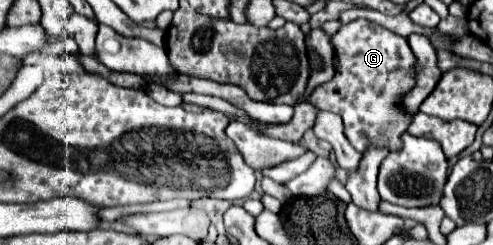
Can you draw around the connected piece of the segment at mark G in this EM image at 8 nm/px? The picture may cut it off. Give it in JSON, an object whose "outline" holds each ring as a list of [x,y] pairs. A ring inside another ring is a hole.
{"outline":[[[358,18],[342,26],[330,42],[336,58],[336,74],[330,82],[316,86],[306,102],[318,110],[338,114],[344,122],[348,142],[358,152],[362,152],[370,140],[378,142],[376,146],[380,148],[400,148],[400,136],[412,118],[400,112],[398,98],[414,84],[414,56],[406,38],[386,30],[380,24]]]}

